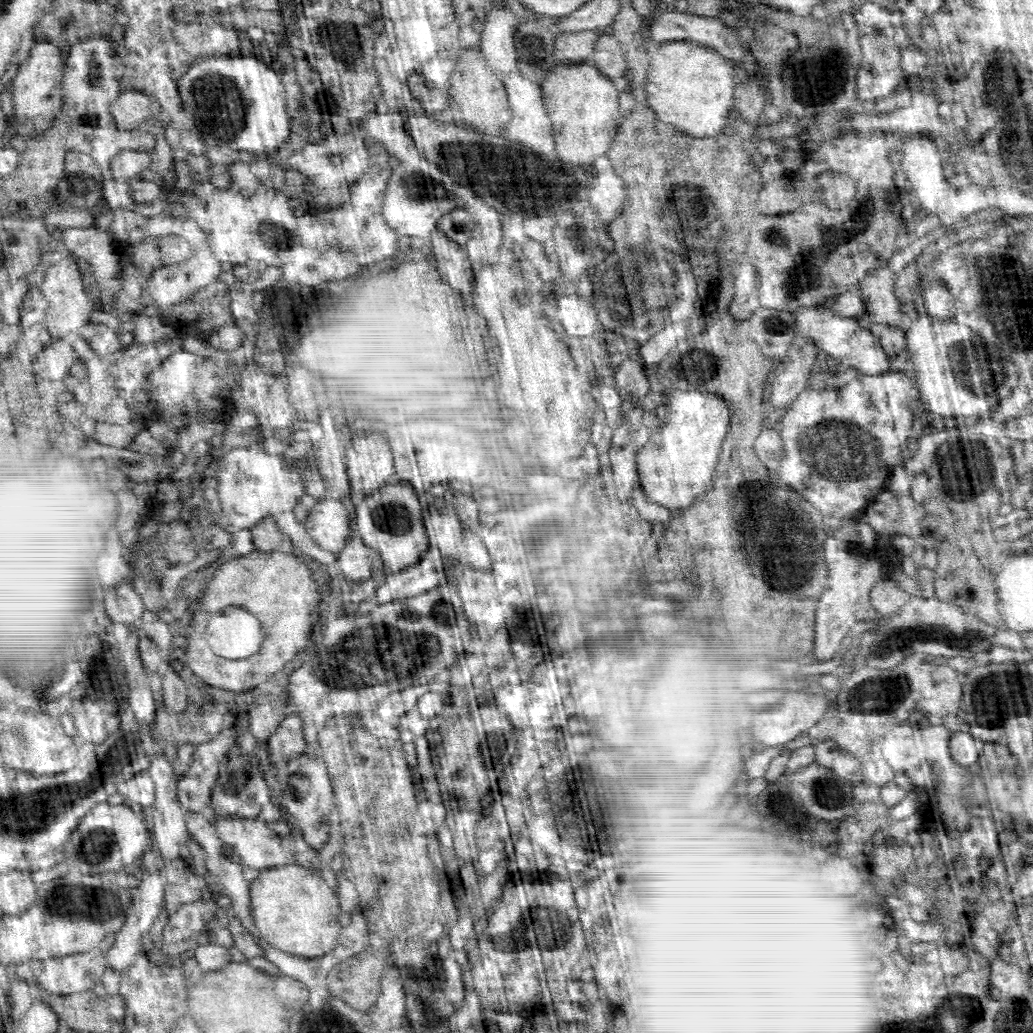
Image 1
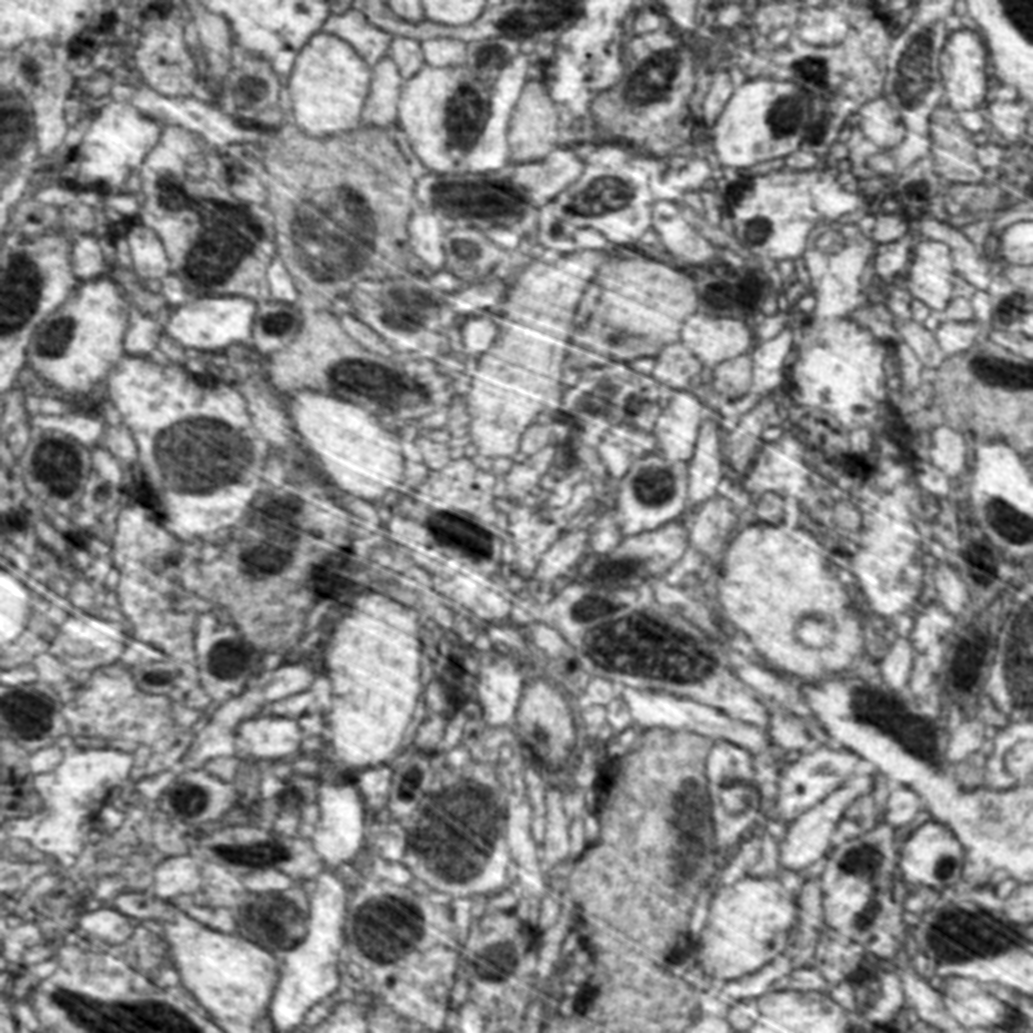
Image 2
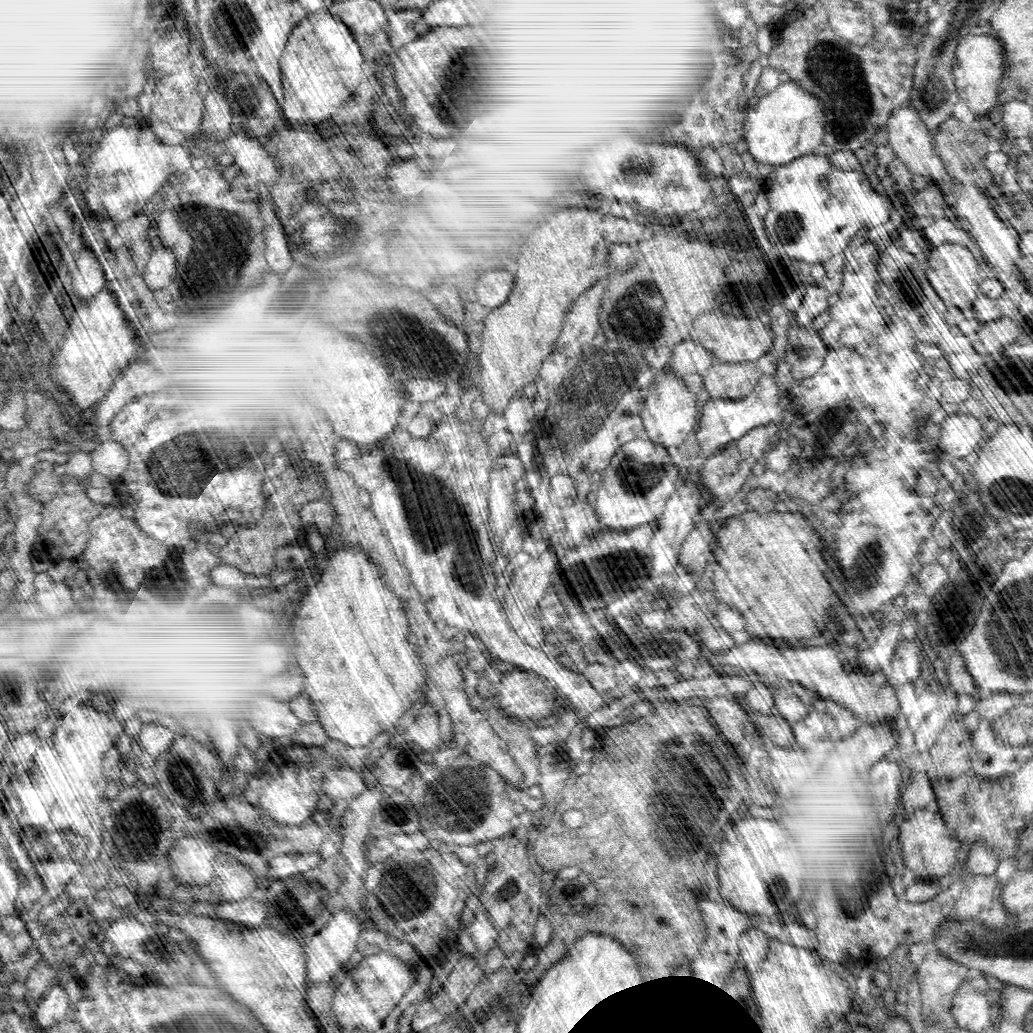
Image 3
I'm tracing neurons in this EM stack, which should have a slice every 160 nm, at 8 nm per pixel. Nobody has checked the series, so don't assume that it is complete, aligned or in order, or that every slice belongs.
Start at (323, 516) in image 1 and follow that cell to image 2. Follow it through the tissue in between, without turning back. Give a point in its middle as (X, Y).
(712, 522)

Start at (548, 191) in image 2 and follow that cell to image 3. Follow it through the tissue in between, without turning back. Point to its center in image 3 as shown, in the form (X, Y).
(420, 176)

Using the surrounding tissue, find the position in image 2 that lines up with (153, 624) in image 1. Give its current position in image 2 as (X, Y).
(907, 619)

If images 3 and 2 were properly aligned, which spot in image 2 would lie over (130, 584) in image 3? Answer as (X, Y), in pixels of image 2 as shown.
(156, 605)

